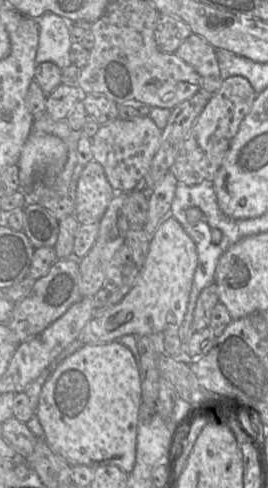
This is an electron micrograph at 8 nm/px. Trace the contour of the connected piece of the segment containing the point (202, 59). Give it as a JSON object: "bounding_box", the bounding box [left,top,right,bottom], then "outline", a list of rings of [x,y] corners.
{"bounding_box":[174,33,223,97],"outline":[[[192,33],[174,53],[200,75],[200,91],[206,92],[210,97],[218,92],[223,80],[213,45],[205,38]]]}

